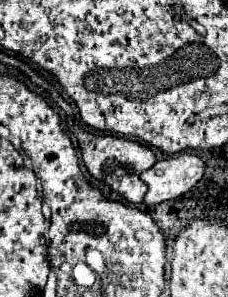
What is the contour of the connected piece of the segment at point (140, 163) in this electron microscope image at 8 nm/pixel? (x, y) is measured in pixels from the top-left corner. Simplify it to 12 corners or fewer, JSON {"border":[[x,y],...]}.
{"border":[[77,132],[83,162],[129,202],[157,158],[137,140]]}

